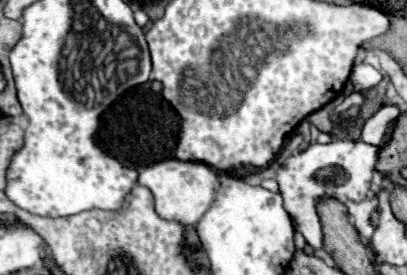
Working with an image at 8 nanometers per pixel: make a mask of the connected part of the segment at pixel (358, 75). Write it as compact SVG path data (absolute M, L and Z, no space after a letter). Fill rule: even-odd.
M362 62L362 64L356 64L356 66L354 66L350 78L352 78L352 82L354 82L354 88L356 88L358 92L362 92L362 90L368 90L368 88L376 86L376 84L382 80L382 74L380 74L374 66Z

